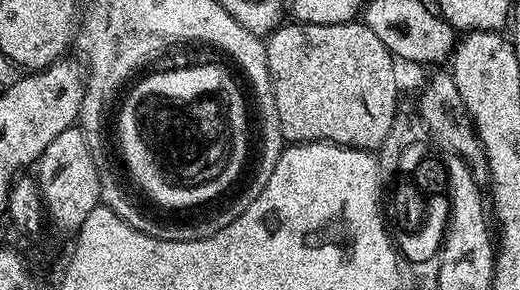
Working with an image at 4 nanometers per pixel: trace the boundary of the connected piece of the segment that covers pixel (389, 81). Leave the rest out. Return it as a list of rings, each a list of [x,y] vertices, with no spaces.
[[[357,20],[339,25],[304,25],[301,23],[286,23],[274,30],[265,38],[266,62],[270,71],[270,77],[274,81],[274,94],[276,95],[276,111],[280,115],[280,131],[283,142],[305,143],[307,141],[333,141],[336,145],[344,145],[350,148],[364,149],[367,151],[379,150],[384,139],[391,131],[392,123],[395,121],[400,104],[398,98],[398,73],[394,70],[396,58],[388,51],[380,39],[376,39],[376,31],[372,31],[364,23]]]

